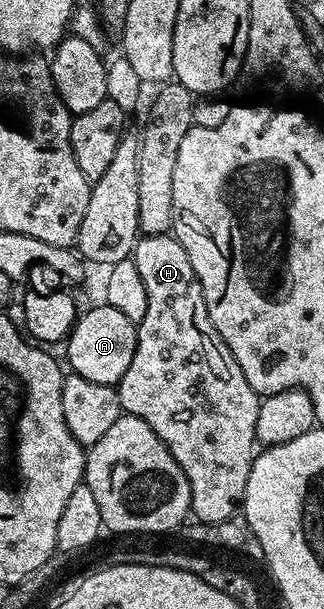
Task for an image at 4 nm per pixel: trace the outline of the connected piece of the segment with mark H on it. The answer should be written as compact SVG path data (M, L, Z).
M142 235L131 258L143 277L143 286L147 286L147 314L143 314L141 323L137 325L135 358L131 358L127 374L123 374L121 383L116 385L121 411L143 418L143 422L159 434L167 450L171 450L183 474L187 474L187 482L191 482L192 519L219 524L236 515L245 498L247 478L258 447L255 422L261 405L259 393L247 378L243 378L239 362L235 362L227 342L219 338L219 330L215 330L211 314L207 314L207 302L199 278L195 270L191 270L191 258L187 258L187 250L183 250L176 236Z

